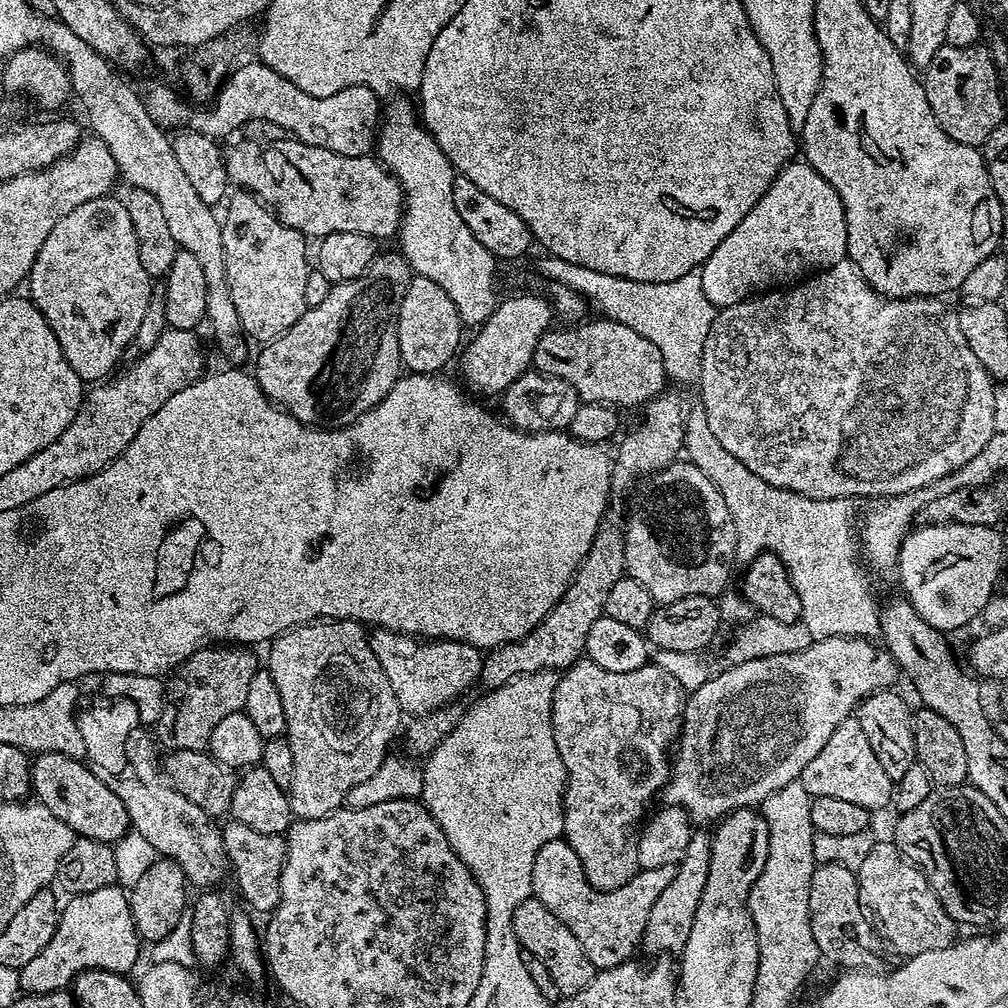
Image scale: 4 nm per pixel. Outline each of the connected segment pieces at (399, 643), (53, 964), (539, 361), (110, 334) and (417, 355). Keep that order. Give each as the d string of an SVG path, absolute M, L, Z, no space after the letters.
M376 628L369 635L368 645L374 650L374 658L378 658L382 670L386 670L399 711L412 712L408 714L413 717L425 716L427 712L459 701L459 696L479 681L484 665L481 649L457 640L402 636L386 628Z
M113 886L94 890L90 894L72 896L69 901L69 904L65 903L61 907L60 921L54 930L54 938L50 938L46 950L42 950L42 954L38 954L38 958L33 958L31 962L26 962L26 966L18 969L21 989L29 996L65 991L80 973L89 972L91 968L128 974L140 960L142 941L134 926L128 892L123 887Z
M585 319L571 326L556 326L544 332L542 338L538 338L538 346L534 346L532 368L566 382L586 404L632 408L635 404L647 404L665 391L662 354L658 354L654 342L642 338L642 334L630 330L630 326L622 326L617 320L595 319Z
M109 194L70 210L54 230L50 230L42 250L26 281L27 295L38 311L50 322L54 338L62 346L74 374L85 382L100 382L113 375L112 367L127 353L138 326L146 314L146 306L152 297L153 277L146 274L138 259L138 238L134 238L134 226L130 223L130 210L126 210L123 199Z
M413 275L408 283L406 294L402 298L402 306L396 315L398 330L398 350L400 363L412 374L440 374L448 363L457 359L462 348L460 340L460 312L454 302L450 302L450 294L438 286L438 282L430 282L430 278Z

